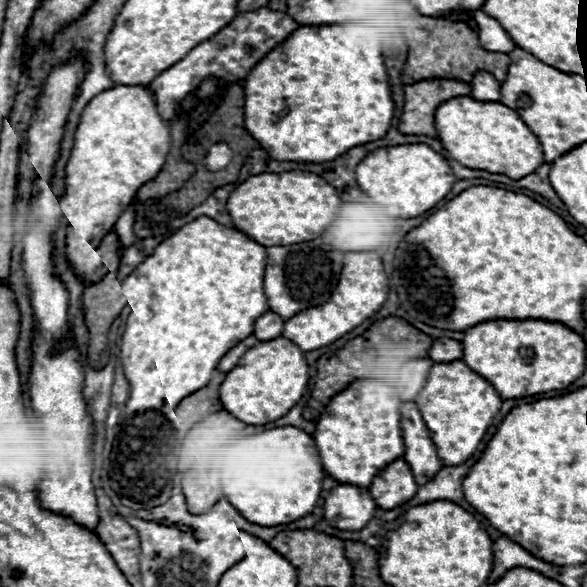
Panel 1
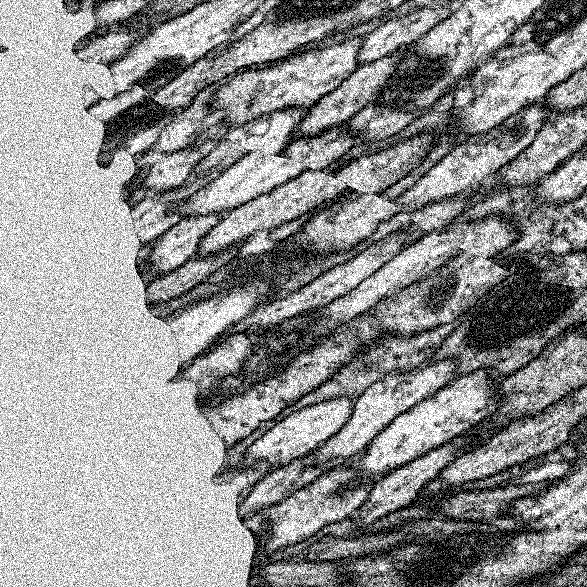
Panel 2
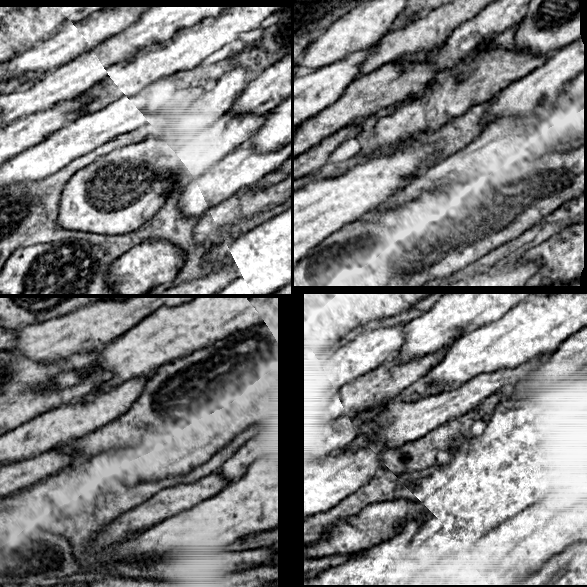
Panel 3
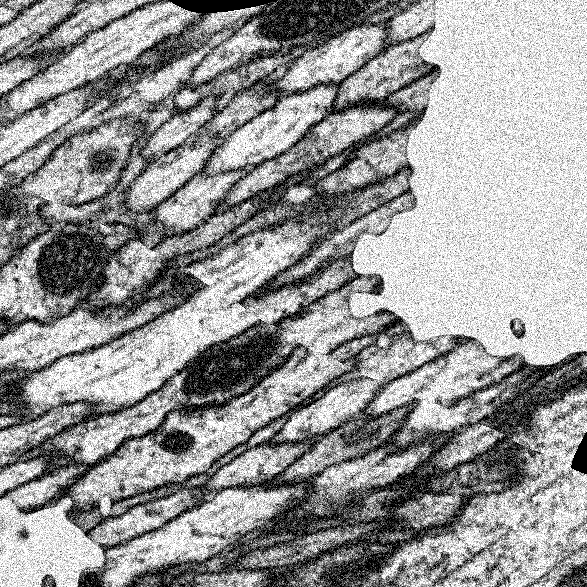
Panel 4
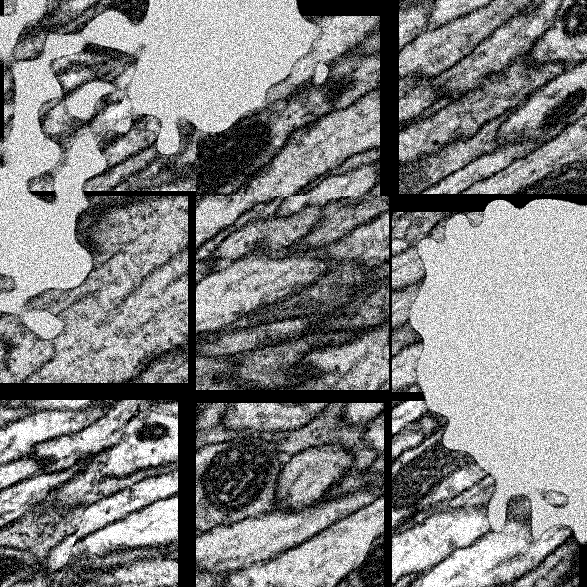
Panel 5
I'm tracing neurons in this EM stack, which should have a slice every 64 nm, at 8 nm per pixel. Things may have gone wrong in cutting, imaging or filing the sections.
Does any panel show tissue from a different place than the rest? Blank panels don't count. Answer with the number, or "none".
1

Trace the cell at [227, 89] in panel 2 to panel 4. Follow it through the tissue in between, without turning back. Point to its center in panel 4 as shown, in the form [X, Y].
[347, 53]

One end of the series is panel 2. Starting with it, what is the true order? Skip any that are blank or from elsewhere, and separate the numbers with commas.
2, 4, 5, 3

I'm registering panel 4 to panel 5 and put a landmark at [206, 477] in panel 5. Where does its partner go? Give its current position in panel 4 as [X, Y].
[40, 264]

